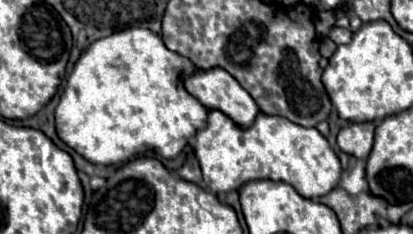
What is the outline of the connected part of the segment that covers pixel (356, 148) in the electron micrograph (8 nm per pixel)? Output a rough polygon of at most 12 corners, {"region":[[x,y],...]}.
{"region":[[373,122],[341,128],[337,146],[365,158],[375,140]]}

